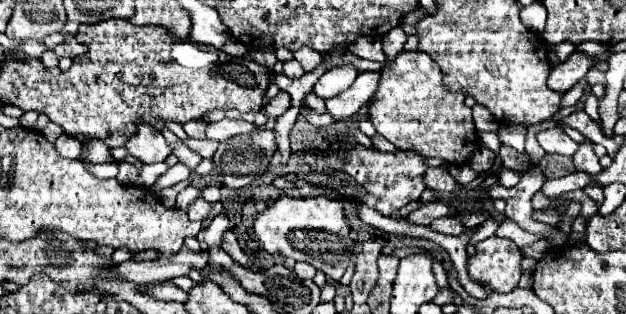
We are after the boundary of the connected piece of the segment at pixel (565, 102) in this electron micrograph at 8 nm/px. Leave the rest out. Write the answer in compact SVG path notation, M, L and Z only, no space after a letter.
M583 77L575 86L573 86L569 91L562 94L561 107L569 107L577 103L583 96L583 86L588 84L588 81Z

